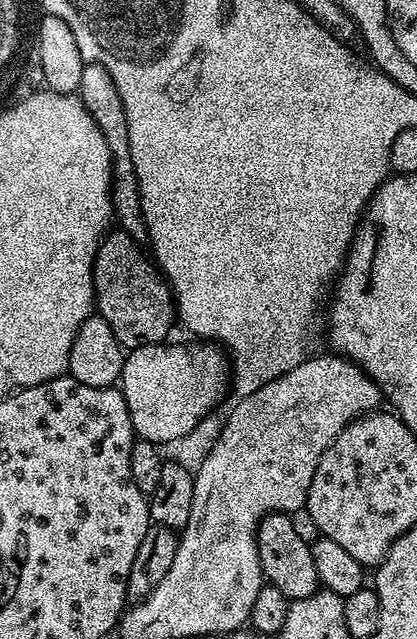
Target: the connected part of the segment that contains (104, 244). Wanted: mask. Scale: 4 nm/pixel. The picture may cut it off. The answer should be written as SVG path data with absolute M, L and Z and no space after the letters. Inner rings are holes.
M112 230L101 240L92 263L95 311L108 323L110 330L114 330L114 338L118 338L120 347L125 350L165 343L171 337L168 335L172 332L172 323L175 325L178 320L176 302L168 281L164 279L157 265L149 259L146 252L144 257L143 250L145 252L130 234L121 230Z

